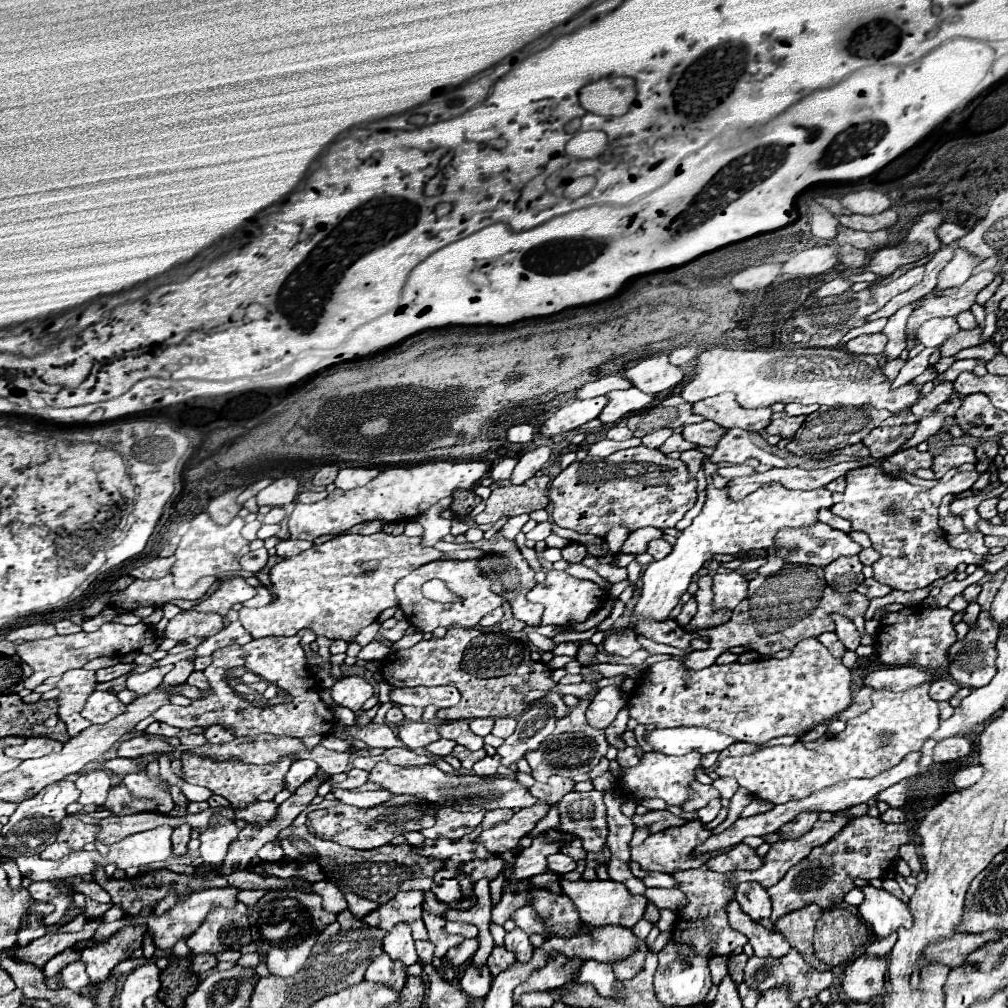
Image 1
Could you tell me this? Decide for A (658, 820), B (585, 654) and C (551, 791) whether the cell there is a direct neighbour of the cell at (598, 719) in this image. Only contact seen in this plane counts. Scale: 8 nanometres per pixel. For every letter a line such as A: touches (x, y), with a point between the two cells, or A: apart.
A: apart
B: apart
C: apart

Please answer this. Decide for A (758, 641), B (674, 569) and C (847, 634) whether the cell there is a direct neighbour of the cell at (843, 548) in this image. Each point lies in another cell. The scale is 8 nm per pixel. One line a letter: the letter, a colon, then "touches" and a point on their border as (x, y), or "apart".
A: touches (805, 564)
B: touches (791, 527)
C: apart

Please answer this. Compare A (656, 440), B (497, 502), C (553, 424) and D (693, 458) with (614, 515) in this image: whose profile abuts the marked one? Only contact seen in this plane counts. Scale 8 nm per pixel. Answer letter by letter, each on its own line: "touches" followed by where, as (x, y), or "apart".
A: touches (649, 447)
B: touches (547, 491)
C: apart
D: touches (687, 468)

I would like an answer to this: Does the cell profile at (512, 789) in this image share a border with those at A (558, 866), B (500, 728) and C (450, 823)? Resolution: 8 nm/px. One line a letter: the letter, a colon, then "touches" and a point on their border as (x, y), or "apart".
A: apart
B: apart
C: touches (449, 804)

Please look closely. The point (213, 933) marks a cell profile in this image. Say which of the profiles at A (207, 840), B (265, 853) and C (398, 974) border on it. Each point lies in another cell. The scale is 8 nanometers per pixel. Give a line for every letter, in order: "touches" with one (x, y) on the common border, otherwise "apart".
A: apart
B: apart
C: apart

